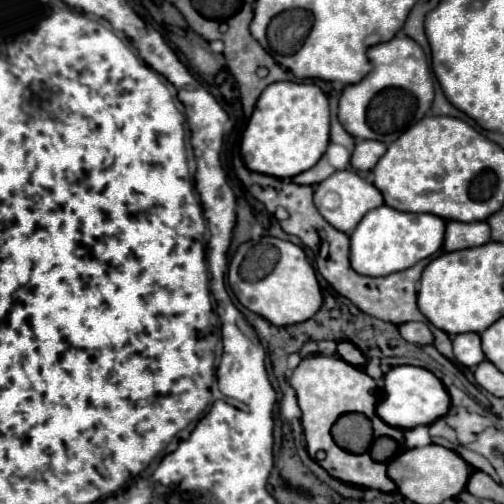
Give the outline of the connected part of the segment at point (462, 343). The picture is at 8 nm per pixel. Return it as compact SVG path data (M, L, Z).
M461 333L453 337L453 353L455 359L465 367L475 367L485 361L481 349L481 337L477 333Z

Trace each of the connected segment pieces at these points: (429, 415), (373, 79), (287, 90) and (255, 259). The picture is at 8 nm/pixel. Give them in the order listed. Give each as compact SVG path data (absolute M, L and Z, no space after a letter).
M401 365L393 367L383 377L383 399L377 403L377 415L397 429L413 429L419 425L431 425L435 419L443 417L449 409L449 395L441 381L423 367Z
M407 35L373 45L367 51L373 71L359 83L347 85L339 99L339 123L351 137L393 143L403 131L425 117L433 103L433 79L423 49Z
M277 81L265 87L249 125L243 133L241 155L251 171L279 179L295 177L311 169L329 145L329 103L327 95L309 83Z
M263 237L261 243L253 245L249 251L251 253L243 257L231 259L227 273L229 287L243 307L265 317L277 327L307 321L319 311L323 303L321 289L315 277L315 269L307 261L307 255L301 247L277 237Z

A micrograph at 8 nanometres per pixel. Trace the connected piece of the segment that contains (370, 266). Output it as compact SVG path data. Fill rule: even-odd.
M381 205L361 219L361 223L351 233L351 249L349 259L351 267L359 275L383 277L397 271L405 271L419 263L425 257L431 257L441 245L445 235L445 221L437 215L429 213L403 213Z

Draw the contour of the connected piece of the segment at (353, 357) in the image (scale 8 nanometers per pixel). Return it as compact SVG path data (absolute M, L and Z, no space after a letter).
M339 341L339 343L337 343L337 353L339 353L341 359L345 359L345 361L351 363L351 365L357 365L357 367L365 365L363 353L361 353L351 341Z

